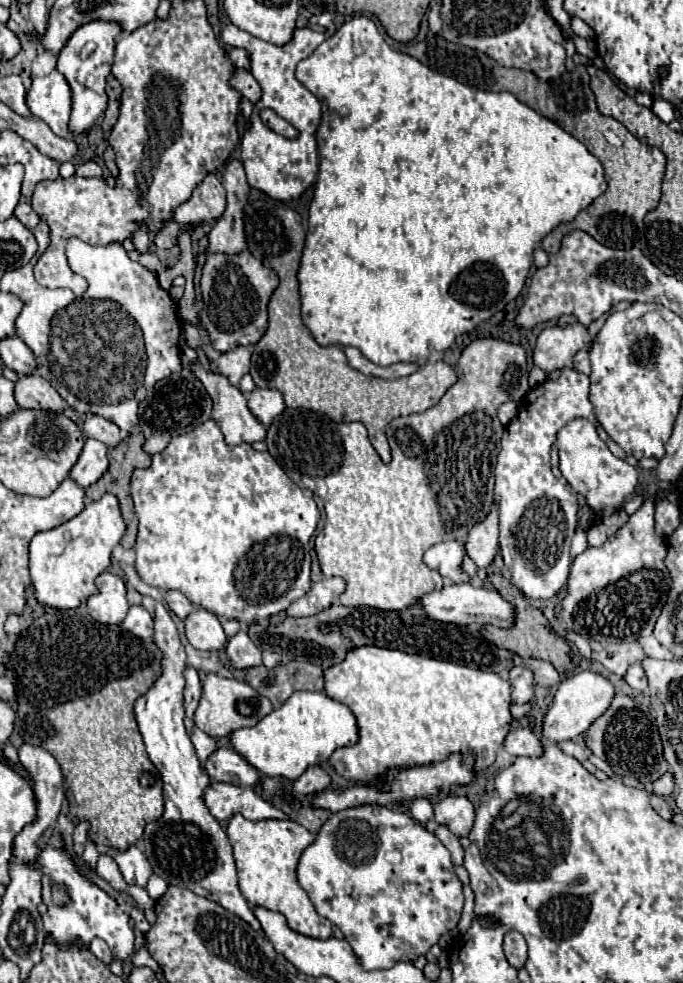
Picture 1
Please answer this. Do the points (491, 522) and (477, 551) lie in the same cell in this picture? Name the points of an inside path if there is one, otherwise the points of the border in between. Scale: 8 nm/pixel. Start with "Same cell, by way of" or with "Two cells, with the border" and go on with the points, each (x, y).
Same cell, by way of (490, 537)

